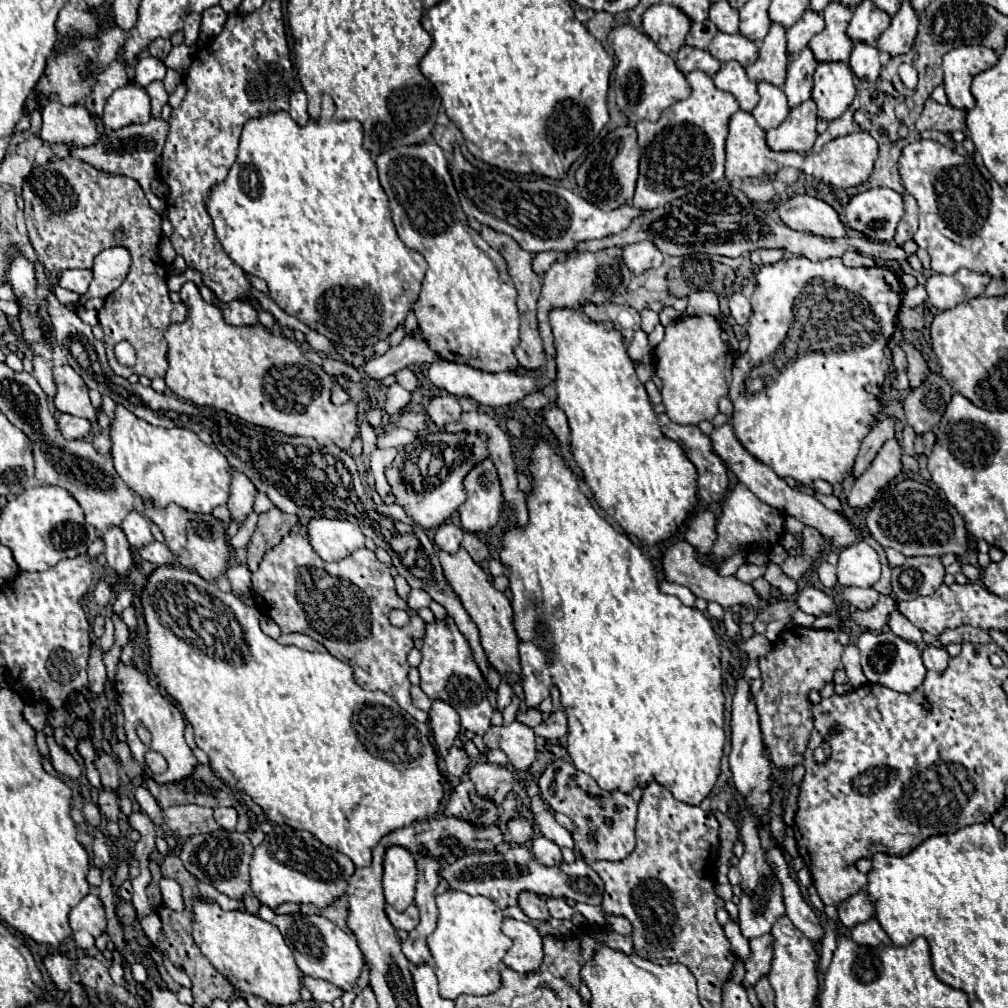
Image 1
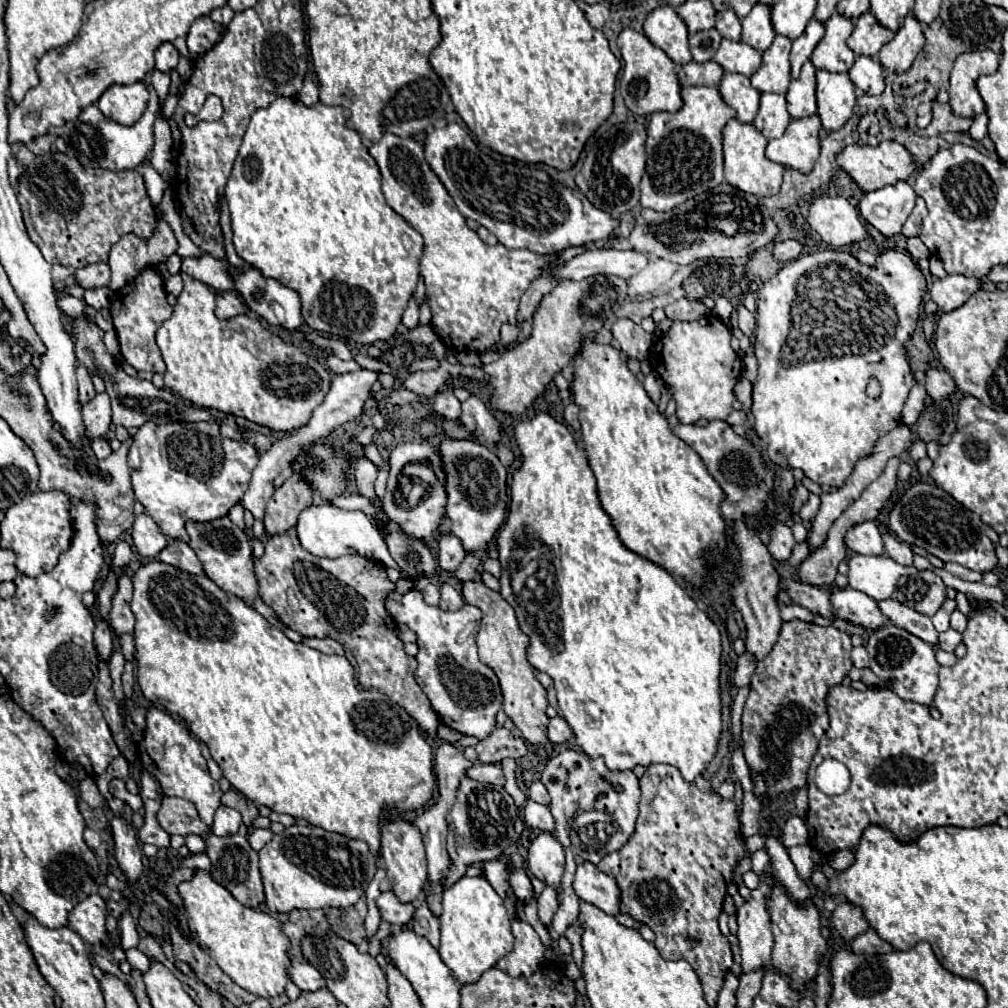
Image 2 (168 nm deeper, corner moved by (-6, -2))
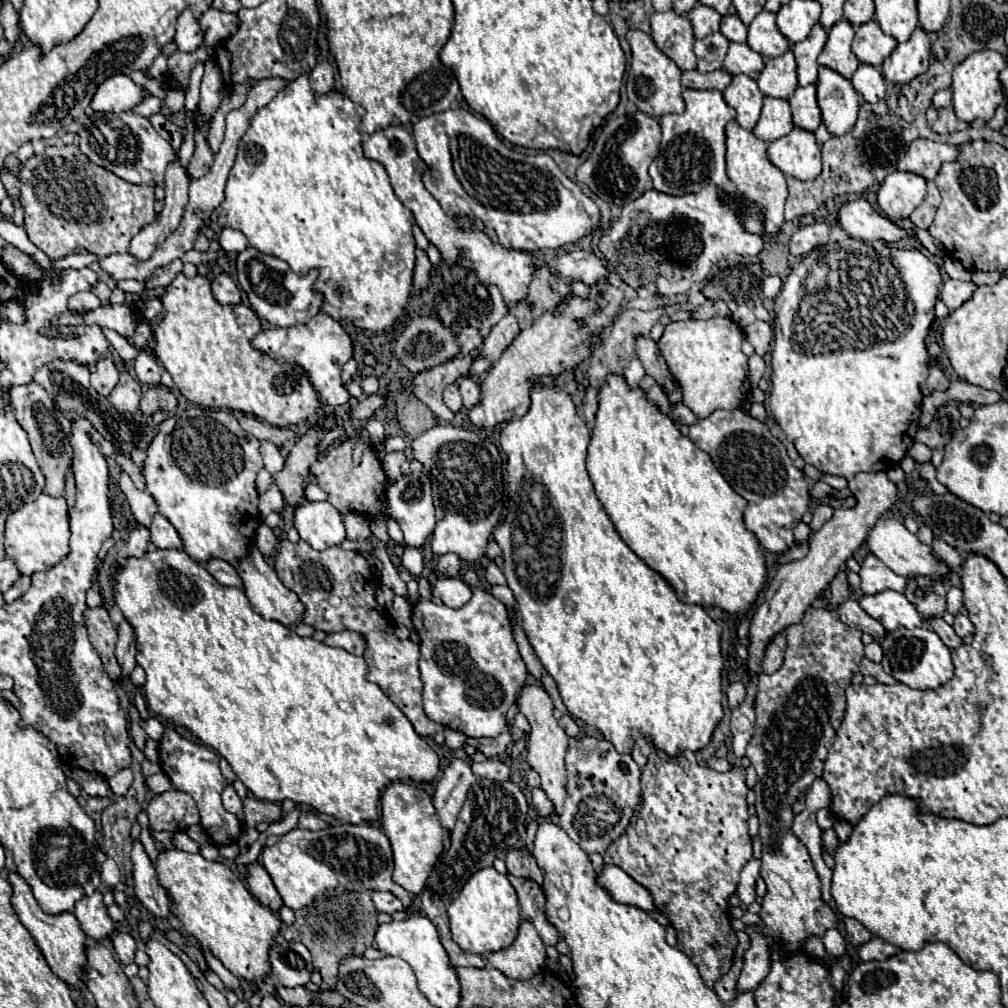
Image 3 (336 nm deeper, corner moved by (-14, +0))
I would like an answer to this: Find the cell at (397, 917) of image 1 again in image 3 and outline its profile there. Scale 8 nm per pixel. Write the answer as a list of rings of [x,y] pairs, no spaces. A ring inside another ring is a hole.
[[[374,891],[374,893],[372,893],[372,901],[374,901],[376,909],[378,909],[378,911],[384,911],[384,913],[404,911],[404,905],[400,903],[400,899],[394,897],[394,895],[388,893],[388,891]]]

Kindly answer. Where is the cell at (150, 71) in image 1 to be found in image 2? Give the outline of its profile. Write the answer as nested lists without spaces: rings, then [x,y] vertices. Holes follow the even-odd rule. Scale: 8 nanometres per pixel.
[[[164,43],[156,49],[156,69],[162,73],[170,73],[178,65],[178,51],[174,49],[172,43]]]

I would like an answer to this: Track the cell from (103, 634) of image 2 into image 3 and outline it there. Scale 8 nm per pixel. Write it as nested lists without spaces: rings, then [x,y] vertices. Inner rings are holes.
[[[136,525],[130,531],[128,543],[126,543],[126,555],[128,557],[142,557],[148,549],[152,549],[152,543],[150,543],[150,527]]]

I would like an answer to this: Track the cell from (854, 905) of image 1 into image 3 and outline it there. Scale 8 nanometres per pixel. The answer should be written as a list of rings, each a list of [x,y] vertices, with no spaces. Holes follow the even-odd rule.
[[[844,919],[844,927],[846,927],[846,933],[848,933],[846,939],[854,947],[860,947],[862,943],[872,939],[872,933],[860,921],[856,921],[856,919]]]

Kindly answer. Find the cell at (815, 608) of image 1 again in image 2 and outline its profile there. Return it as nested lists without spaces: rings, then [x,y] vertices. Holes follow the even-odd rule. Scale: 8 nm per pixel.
[[[850,587],[830,593],[830,605],[838,619],[850,621],[852,625],[860,625],[868,631],[888,623],[872,597]]]

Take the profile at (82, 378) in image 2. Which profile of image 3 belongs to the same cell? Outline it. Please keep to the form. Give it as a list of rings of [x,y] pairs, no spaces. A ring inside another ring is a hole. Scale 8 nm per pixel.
[[[104,357],[96,363],[96,369],[90,377],[92,387],[100,393],[100,395],[110,395],[110,391],[116,387],[120,377],[120,369],[114,357]]]

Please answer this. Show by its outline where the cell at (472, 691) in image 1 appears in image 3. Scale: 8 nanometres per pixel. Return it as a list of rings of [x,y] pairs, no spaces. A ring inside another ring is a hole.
[[[426,577],[418,579],[420,601],[412,609],[414,631],[420,635],[420,675],[424,683],[424,713],[454,731],[462,731],[468,737],[498,737],[506,727],[506,711],[516,703],[526,679],[528,671],[518,653],[516,641],[512,637],[508,611],[502,601],[494,599],[488,591],[472,589],[472,599],[460,607],[444,607],[430,601],[432,589]]]

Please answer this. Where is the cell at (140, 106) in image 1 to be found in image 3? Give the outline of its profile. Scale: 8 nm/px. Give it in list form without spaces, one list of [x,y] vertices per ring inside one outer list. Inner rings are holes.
[[[112,75],[106,79],[106,83],[98,85],[90,107],[100,113],[122,113],[130,111],[144,97],[144,89],[138,87],[130,77]]]

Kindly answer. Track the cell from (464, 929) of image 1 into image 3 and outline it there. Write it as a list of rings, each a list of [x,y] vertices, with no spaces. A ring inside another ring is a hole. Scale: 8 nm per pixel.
[[[494,867],[476,871],[462,887],[460,895],[448,907],[452,939],[470,953],[488,955],[492,951],[506,949],[514,943],[520,925],[520,905],[514,887],[508,877],[498,873]]]

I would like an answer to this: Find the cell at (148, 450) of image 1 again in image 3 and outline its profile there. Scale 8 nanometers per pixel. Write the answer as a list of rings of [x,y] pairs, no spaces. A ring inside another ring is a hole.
[[[188,407],[184,411],[178,411],[164,423],[160,423],[158,435],[148,447],[148,457],[142,473],[148,491],[156,499],[158,511],[176,527],[176,531],[182,537],[184,551],[194,561],[208,563],[210,559],[224,559],[234,563],[234,559],[242,559],[242,555],[246,555],[246,551],[254,545],[254,533],[260,525],[258,491],[256,491],[258,469],[262,469],[258,439],[248,435],[232,413],[222,409]]]

